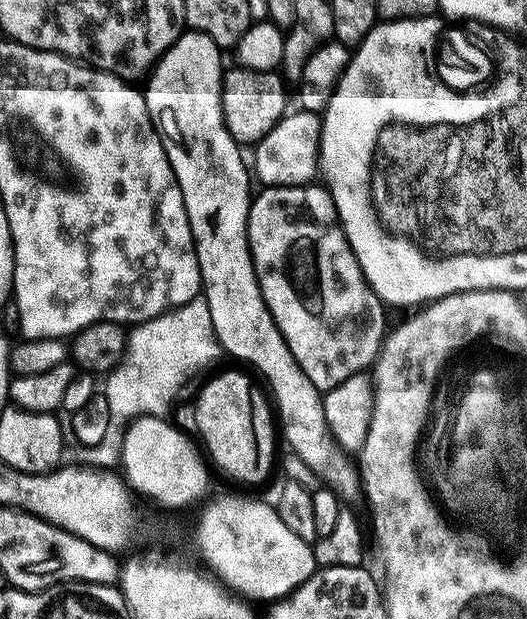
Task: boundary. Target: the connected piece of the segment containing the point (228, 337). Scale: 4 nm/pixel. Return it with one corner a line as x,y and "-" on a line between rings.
201,30
181,33
179,40
152,67
150,77
147,79
148,90
143,91
148,115
151,116
152,123
155,124
166,148
170,168
178,180
180,195
186,204
186,216
190,220
190,232
198,256
202,296
210,308
210,320
214,320
214,332
216,339
220,341
221,351
240,362
249,362
268,381
268,386
276,397
274,410
278,415
279,425
280,422
284,425
284,438
288,441
287,449
296,453
313,470
317,479
341,499
356,497
359,499
362,494
362,479
353,459
352,462
348,459
351,457
337,442
328,426
321,391
316,390
314,384
310,384
306,372
298,368
298,360
294,360
290,348
286,348
286,340
282,340
282,332
278,332
262,300
252,263
252,253
248,247
248,213
254,197
253,179
250,177
249,163
247,166
243,156
240,155
241,143
232,139
224,123
222,79
226,73
226,66
220,63
220,54
222,47
214,44
214,40
210,40
210,36
206,36

